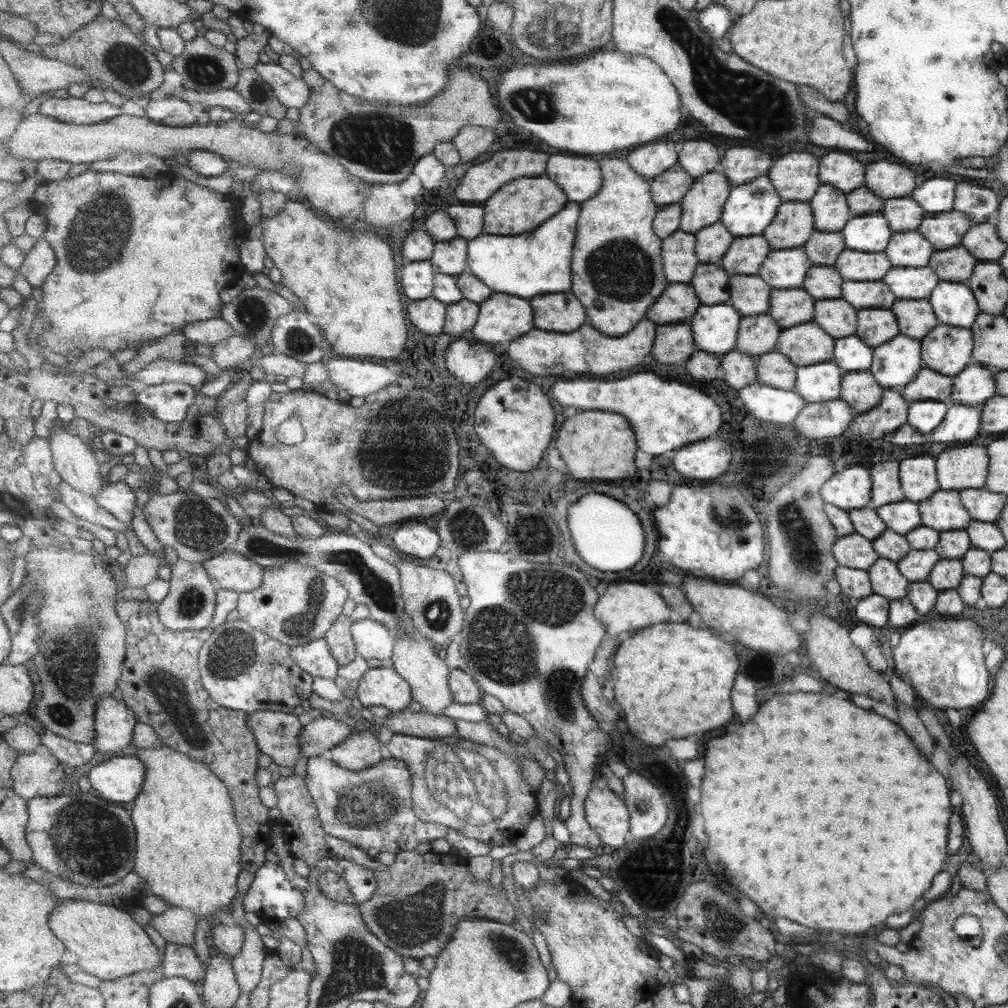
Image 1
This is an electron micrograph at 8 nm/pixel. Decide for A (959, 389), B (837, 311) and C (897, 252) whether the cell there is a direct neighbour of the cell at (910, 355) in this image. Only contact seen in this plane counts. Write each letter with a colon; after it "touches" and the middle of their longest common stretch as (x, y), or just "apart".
A: apart
B: apart
C: apart

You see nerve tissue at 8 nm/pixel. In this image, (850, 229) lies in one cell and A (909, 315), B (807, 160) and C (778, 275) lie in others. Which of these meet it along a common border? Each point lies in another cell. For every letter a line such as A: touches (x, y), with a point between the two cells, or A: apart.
A: apart
B: apart
C: apart

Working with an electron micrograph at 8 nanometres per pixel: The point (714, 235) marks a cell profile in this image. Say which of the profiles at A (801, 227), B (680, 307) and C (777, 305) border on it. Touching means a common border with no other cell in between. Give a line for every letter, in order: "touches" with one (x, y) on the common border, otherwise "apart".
A: apart
B: apart
C: apart

